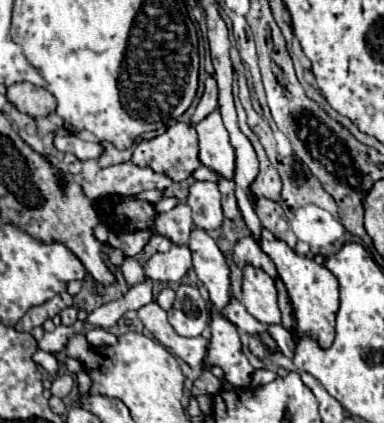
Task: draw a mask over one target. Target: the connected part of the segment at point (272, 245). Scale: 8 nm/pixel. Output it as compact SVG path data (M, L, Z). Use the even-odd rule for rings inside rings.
M260 240L262 250L272 258L276 264L278 276L284 280L290 302L294 308L294 318L296 318L296 334L312 334L320 342L320 346L330 346L334 338L334 322L336 322L336 310L340 306L338 302L338 282L330 270L324 270L324 266L316 264L310 258L298 256L286 242L282 240Z

